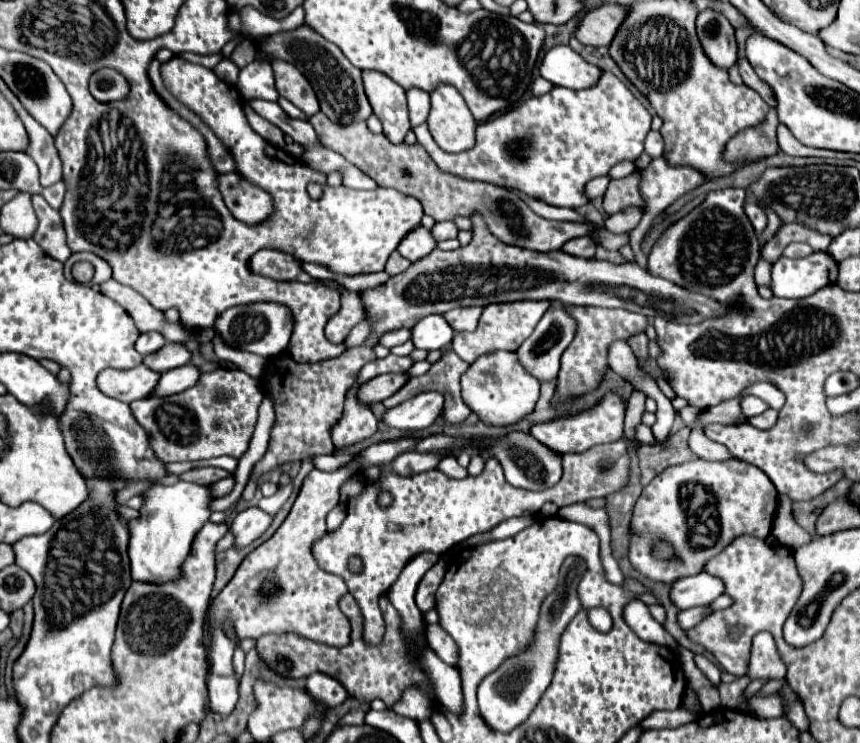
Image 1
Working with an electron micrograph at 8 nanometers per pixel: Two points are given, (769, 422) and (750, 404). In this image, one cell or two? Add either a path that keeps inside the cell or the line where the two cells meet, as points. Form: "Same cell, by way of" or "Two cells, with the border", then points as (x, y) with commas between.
Two cells, with the border (748, 419), (752, 418), (753, 416), (758, 416), (759, 414), (763, 414), (763, 412), (765, 412), (765, 410), (768, 410), (770, 407)

